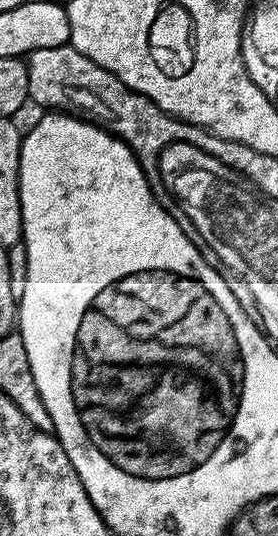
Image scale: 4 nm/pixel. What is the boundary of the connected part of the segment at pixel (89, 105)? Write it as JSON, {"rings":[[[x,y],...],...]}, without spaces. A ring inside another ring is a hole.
{"rings":[[[45,43],[42,49],[34,51],[27,57],[27,87],[29,88],[29,101],[32,104],[45,105],[46,110],[70,113],[72,117],[80,117],[83,121],[90,121],[92,125],[98,125],[100,129],[108,129],[115,137],[121,138],[128,145],[132,153],[137,156],[137,162],[145,173],[147,183],[151,191],[160,199],[161,206],[173,216],[175,223],[191,239],[191,243],[203,255],[207,264],[218,264],[215,251],[199,235],[195,223],[183,211],[172,197],[166,195],[165,184],[159,171],[159,155],[171,142],[180,141],[186,136],[186,122],[177,120],[170,113],[165,113],[151,99],[147,99],[141,93],[137,93],[117,78],[111,71],[99,67],[87,55],[73,48],[68,43]]]}

